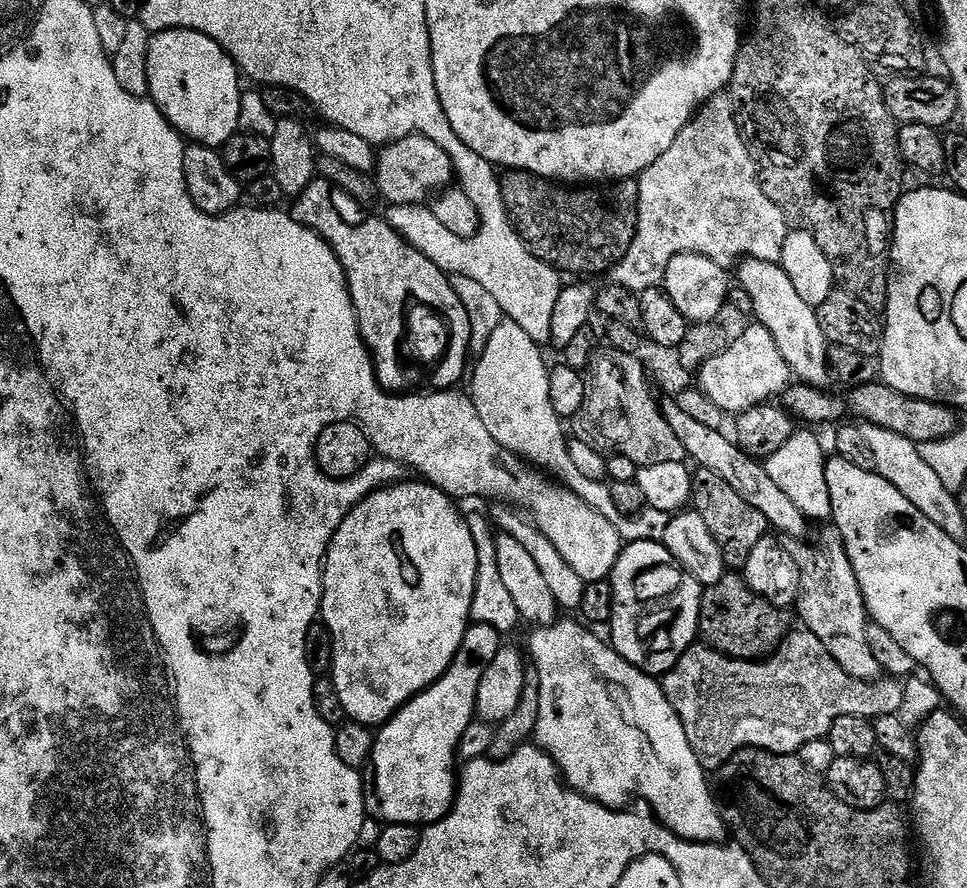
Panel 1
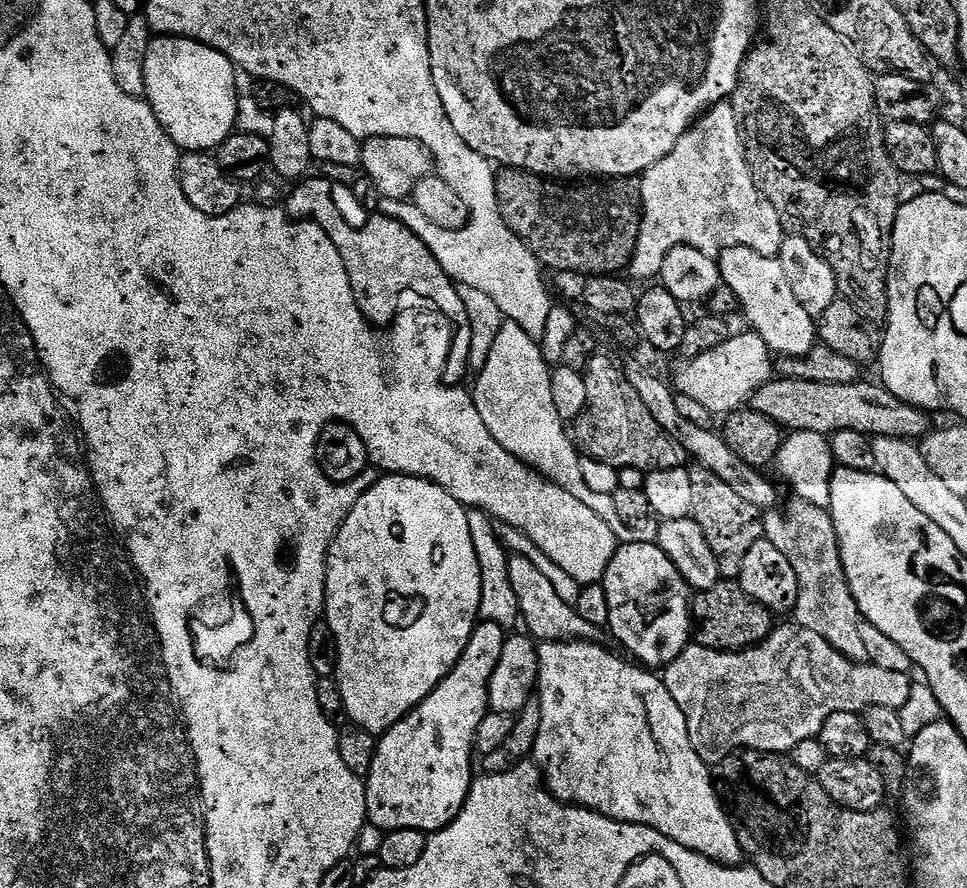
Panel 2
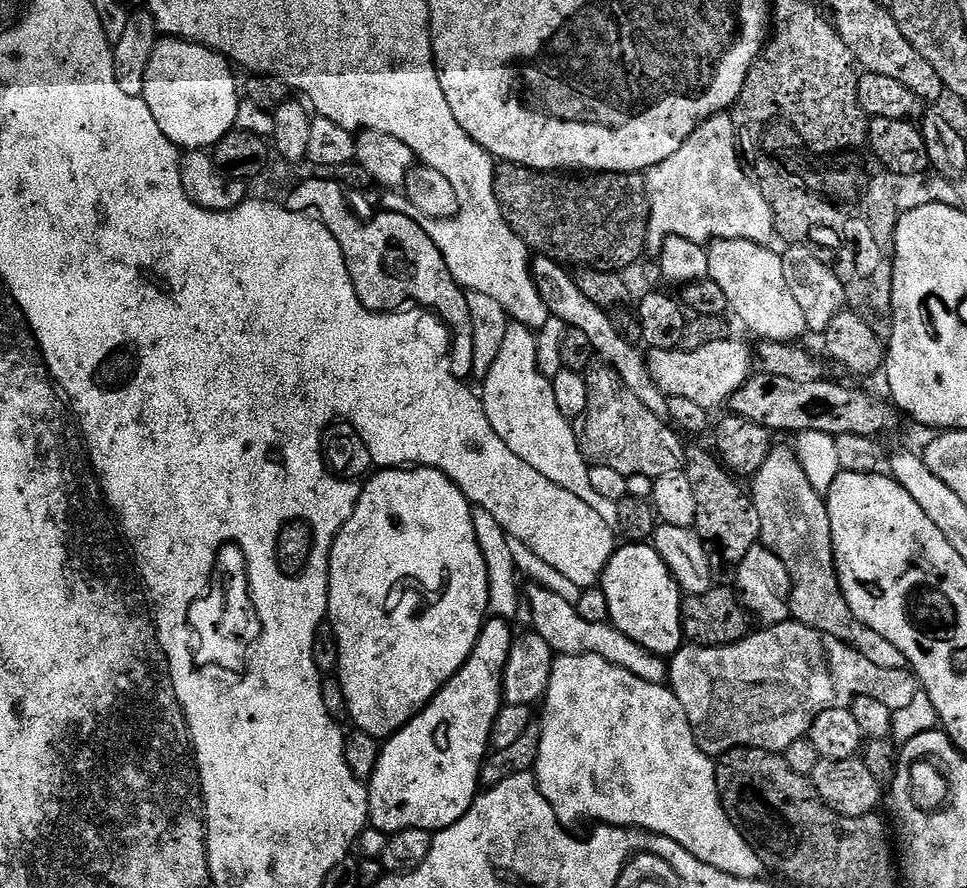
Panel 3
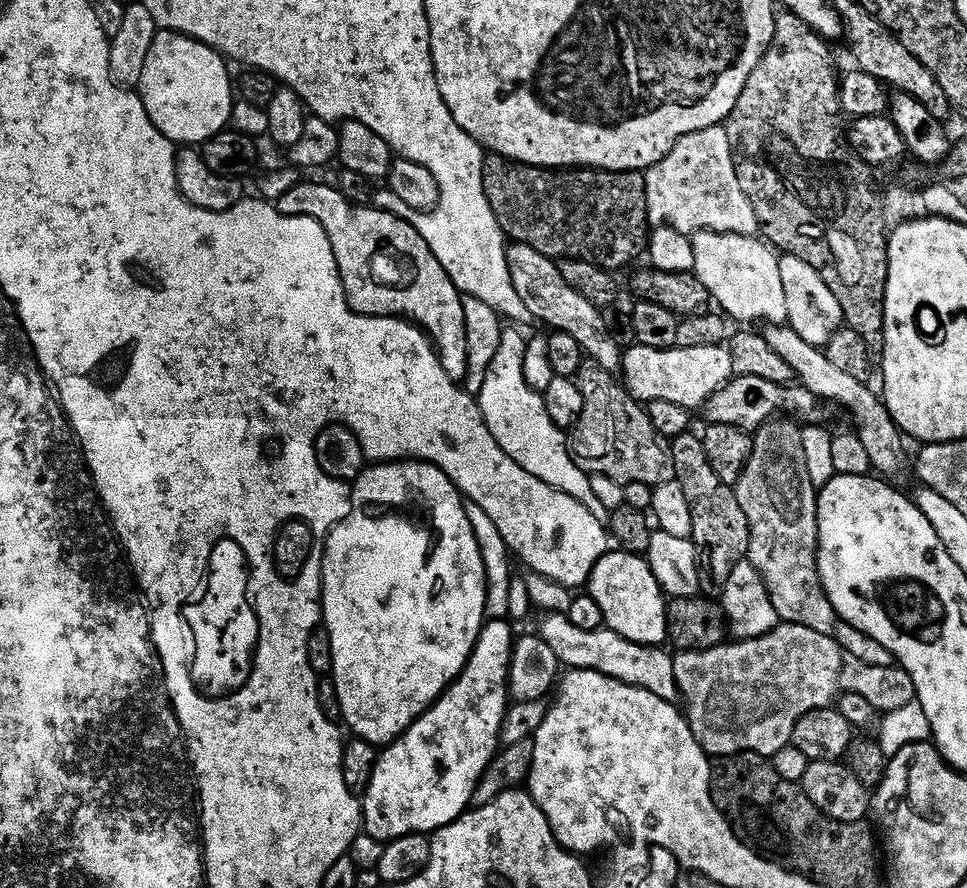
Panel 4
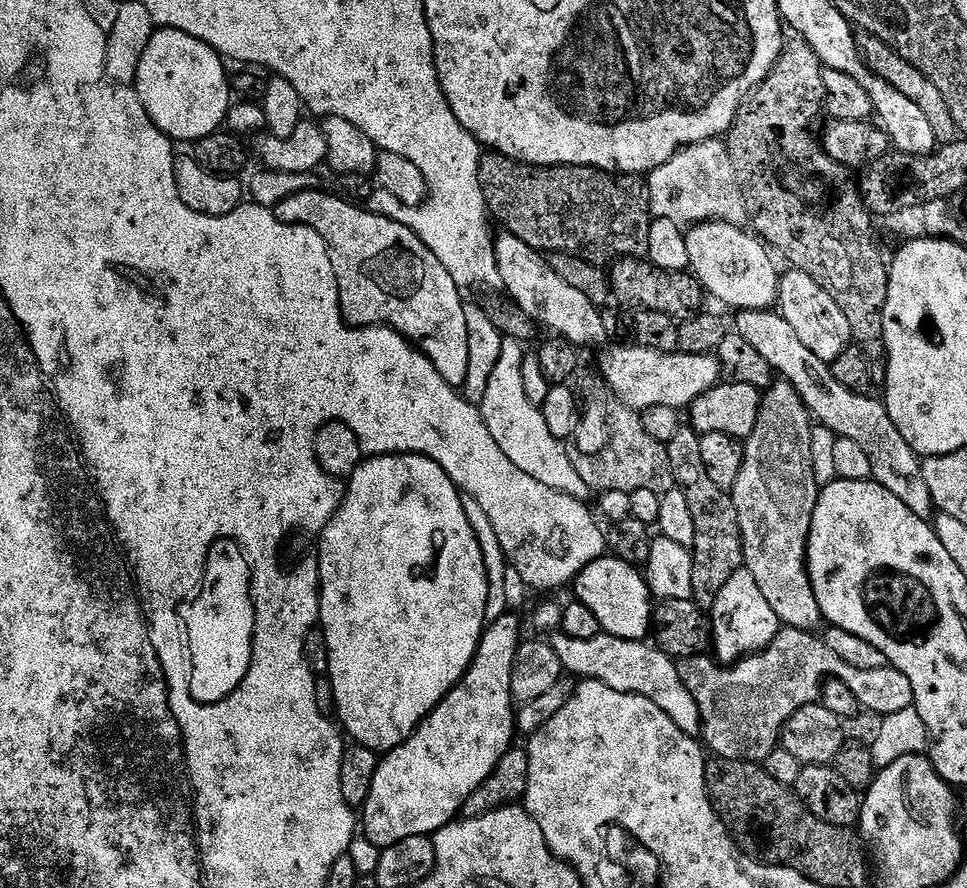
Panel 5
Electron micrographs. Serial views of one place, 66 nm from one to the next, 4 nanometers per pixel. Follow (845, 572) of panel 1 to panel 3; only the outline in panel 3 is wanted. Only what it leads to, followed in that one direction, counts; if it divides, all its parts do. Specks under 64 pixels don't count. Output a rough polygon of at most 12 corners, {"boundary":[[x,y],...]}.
{"boundary":[[795,447],[751,477],[791,619],[847,641],[828,506]]}

